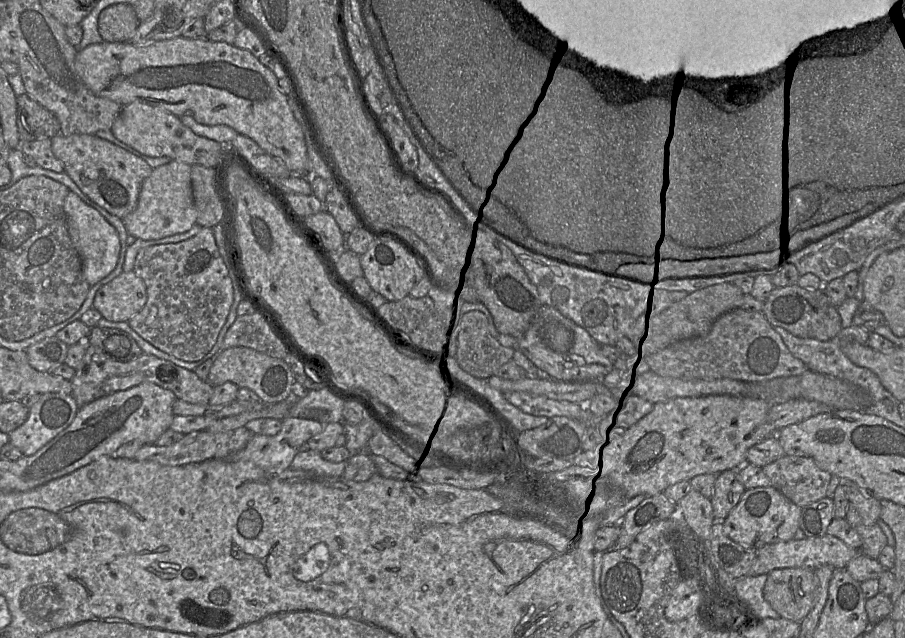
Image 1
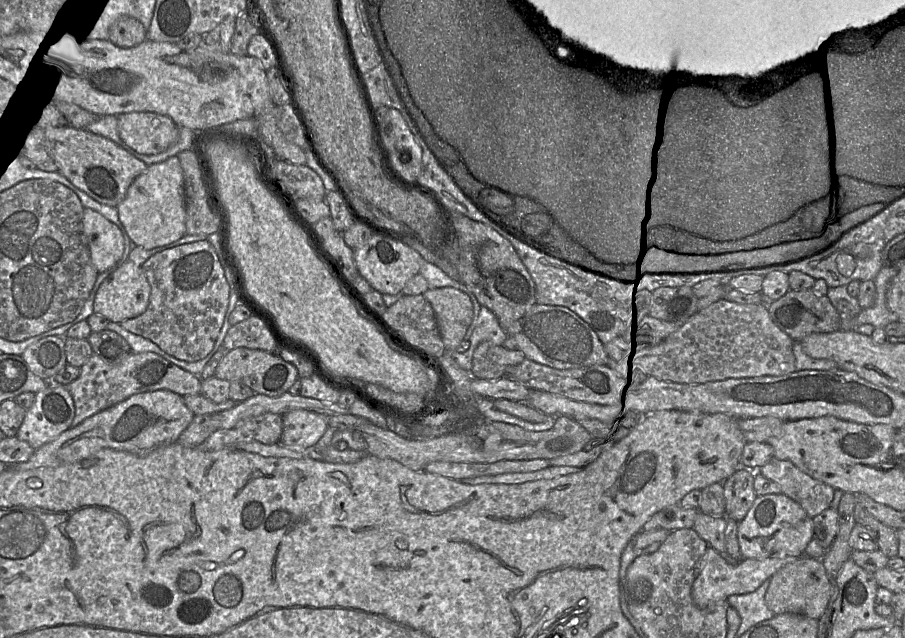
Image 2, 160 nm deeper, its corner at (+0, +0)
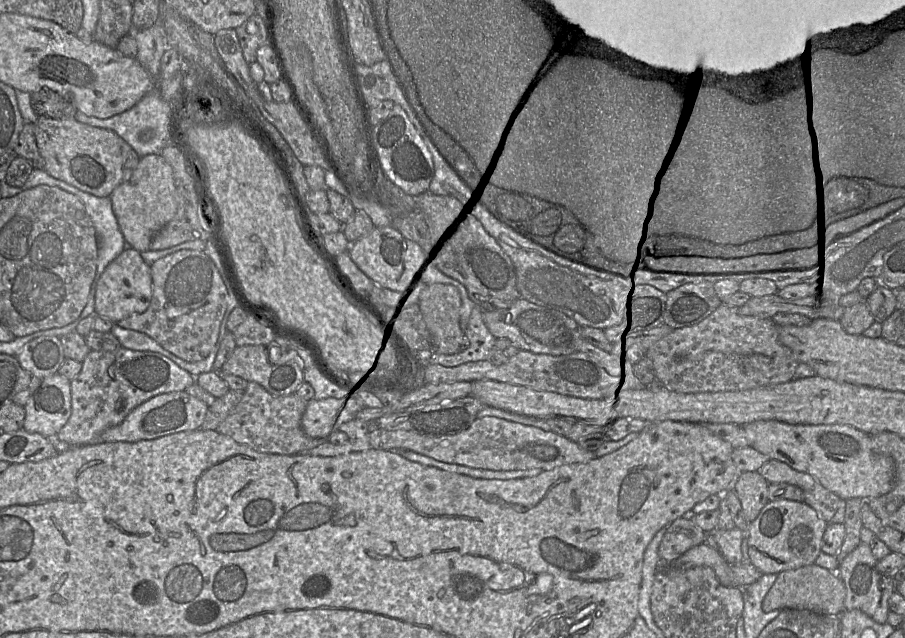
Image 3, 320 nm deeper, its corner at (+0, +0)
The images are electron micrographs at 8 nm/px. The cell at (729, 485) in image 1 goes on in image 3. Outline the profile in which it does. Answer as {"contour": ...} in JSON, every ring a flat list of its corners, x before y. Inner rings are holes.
{"contour":[[759,472,739,473,735,479,731,489,741,503,747,523,754,521,761,509,769,502,768,485]]}

